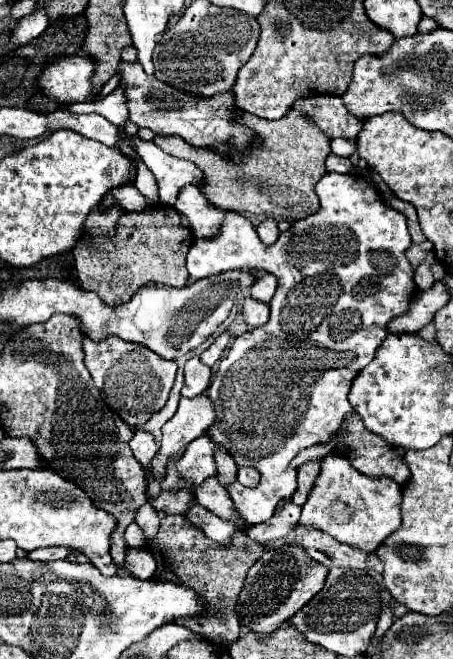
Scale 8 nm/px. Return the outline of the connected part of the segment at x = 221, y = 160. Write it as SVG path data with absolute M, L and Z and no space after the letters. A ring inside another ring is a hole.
M289 110L281 120L265 120L259 118L255 114L249 112L241 112L239 120L243 124L247 124L251 130L257 132L259 138L263 138L263 146L255 146L247 152L243 164L235 164L227 158L225 148L221 146L219 150L211 150L211 148L195 148L195 146L187 146L183 138L179 136L155 136L155 144L177 158L195 162L203 172L205 172L205 180L199 188L203 190L203 194L207 196L207 200L211 200L213 206L221 208L221 210L235 210L235 212L251 212L251 214L263 214L269 218L285 218L289 222L297 222L303 220L311 214L315 214L319 210L319 198L315 194L315 184L327 174L325 170L325 158L329 156L331 148L329 148L329 138L315 126L315 122L311 122L307 116L303 116L297 110Z

